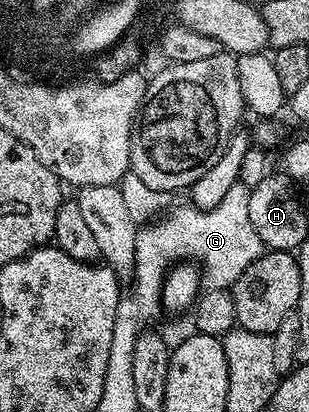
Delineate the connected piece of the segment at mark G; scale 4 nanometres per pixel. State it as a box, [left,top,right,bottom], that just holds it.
[117,185,265,330]

